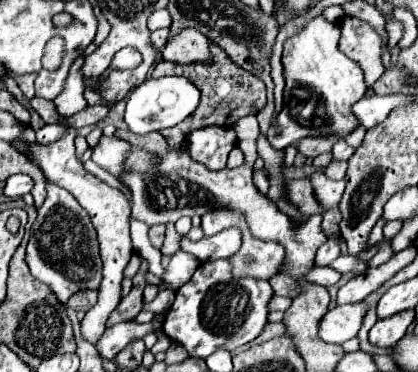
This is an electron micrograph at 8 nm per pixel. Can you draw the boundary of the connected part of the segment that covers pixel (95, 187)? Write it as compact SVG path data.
M70 128L68 134L64 138L60 138L56 144L44 146L44 144L34 142L34 144L26 144L24 152L40 166L40 170L44 172L44 176L50 182L54 182L60 188L68 190L80 202L80 206L90 214L92 224L94 224L94 228L98 232L100 256L102 256L102 262L104 262L104 278L102 278L102 284L98 288L98 302L86 312L84 320L80 322L84 340L88 340L90 344L96 346L96 342L104 334L106 318L110 316L112 308L118 306L118 302L122 298L120 296L120 282L124 278L122 272L124 272L124 266L128 264L128 258L132 256L132 240L130 240L130 224L128 224L130 204L128 204L126 196L120 190L110 188L108 184L104 184L102 180L98 180L96 176L88 174L82 168L82 162L74 154L74 138L76 138L76 130Z

